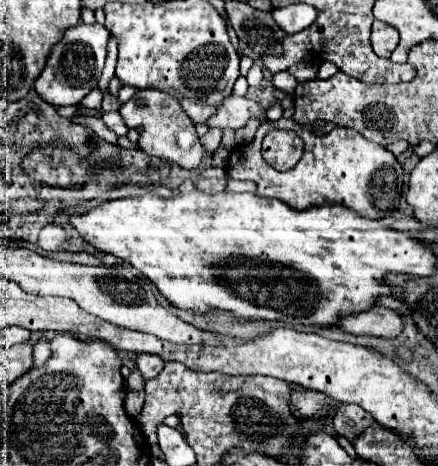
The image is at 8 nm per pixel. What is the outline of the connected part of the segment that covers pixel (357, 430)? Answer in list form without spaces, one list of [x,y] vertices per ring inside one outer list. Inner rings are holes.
[[[341,405],[333,417],[333,427],[337,435],[347,437],[349,441],[357,439],[363,433],[363,429],[371,425],[375,425],[373,417],[369,417],[369,413],[365,413],[365,409],[357,405]]]

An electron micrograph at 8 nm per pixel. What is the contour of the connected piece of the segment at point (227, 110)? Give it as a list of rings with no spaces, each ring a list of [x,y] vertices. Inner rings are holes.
[[[231,95],[225,99],[225,105],[221,105],[217,117],[213,117],[213,121],[209,121],[207,125],[217,127],[217,129],[241,129],[253,117],[259,121],[265,121],[267,109],[247,97]]]

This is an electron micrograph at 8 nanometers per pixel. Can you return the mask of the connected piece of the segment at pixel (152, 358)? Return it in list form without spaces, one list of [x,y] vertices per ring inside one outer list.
[[[141,353],[141,355],[137,355],[135,365],[137,365],[137,369],[141,371],[141,375],[145,379],[151,379],[151,377],[155,377],[163,369],[165,363],[161,361],[159,355],[145,355],[145,353]]]

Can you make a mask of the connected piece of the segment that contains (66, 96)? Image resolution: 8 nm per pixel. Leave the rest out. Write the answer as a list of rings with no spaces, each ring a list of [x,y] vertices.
[[[79,23],[75,27],[69,27],[63,39],[51,49],[45,69],[35,79],[35,91],[55,107],[77,105],[89,91],[97,89],[107,57],[107,41],[109,41],[109,31],[99,23],[93,25]]]

